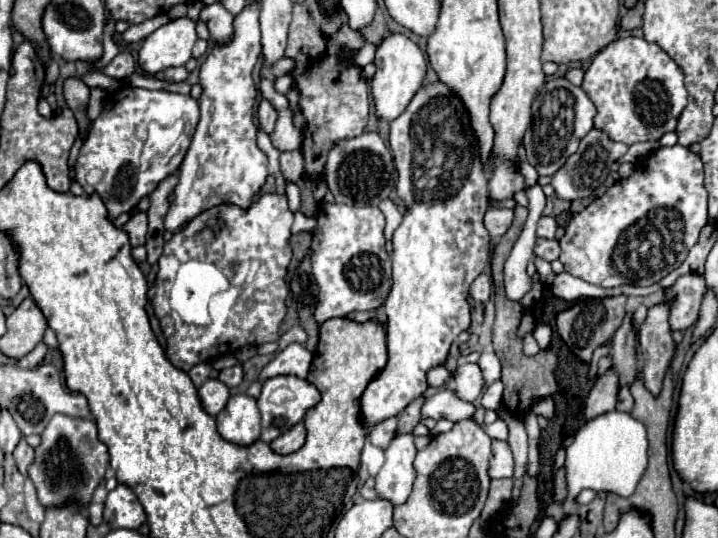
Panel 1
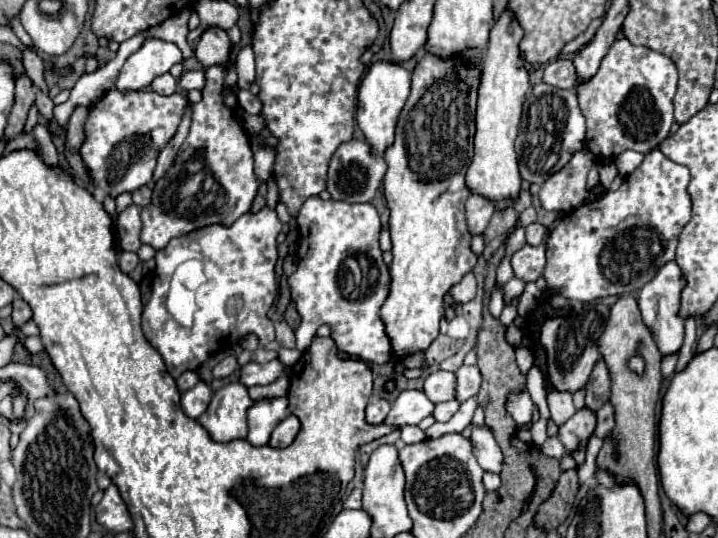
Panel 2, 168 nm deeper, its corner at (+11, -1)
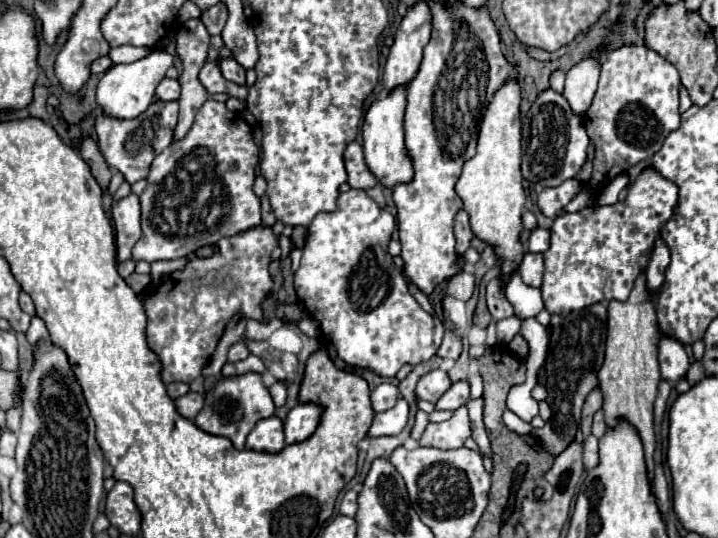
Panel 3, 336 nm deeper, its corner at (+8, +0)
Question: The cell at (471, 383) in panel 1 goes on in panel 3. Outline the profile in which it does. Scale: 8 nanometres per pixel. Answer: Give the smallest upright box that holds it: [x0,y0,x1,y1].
[415,369,451,403]

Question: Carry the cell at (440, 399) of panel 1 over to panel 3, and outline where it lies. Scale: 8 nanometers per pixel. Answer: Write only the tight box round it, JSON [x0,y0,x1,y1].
[367,399,409,437]

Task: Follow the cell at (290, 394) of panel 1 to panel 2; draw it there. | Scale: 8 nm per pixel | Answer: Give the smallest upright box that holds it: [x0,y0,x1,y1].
[248,398,288,446]

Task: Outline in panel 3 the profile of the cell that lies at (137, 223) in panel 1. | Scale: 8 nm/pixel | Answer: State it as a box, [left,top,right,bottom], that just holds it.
[113,193,141,261]

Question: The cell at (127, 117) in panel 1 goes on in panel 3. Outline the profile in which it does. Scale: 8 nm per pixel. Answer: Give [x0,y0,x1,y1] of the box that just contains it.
[95,101,179,183]

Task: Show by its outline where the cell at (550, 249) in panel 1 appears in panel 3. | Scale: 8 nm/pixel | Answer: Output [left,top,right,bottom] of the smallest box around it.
[519,253,543,287]

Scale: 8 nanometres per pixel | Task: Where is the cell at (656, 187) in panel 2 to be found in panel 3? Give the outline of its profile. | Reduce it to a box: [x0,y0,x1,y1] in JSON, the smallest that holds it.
[541,167,679,315]

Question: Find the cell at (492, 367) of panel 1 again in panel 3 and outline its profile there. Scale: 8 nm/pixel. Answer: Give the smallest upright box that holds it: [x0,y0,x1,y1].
[435,381,469,411]

